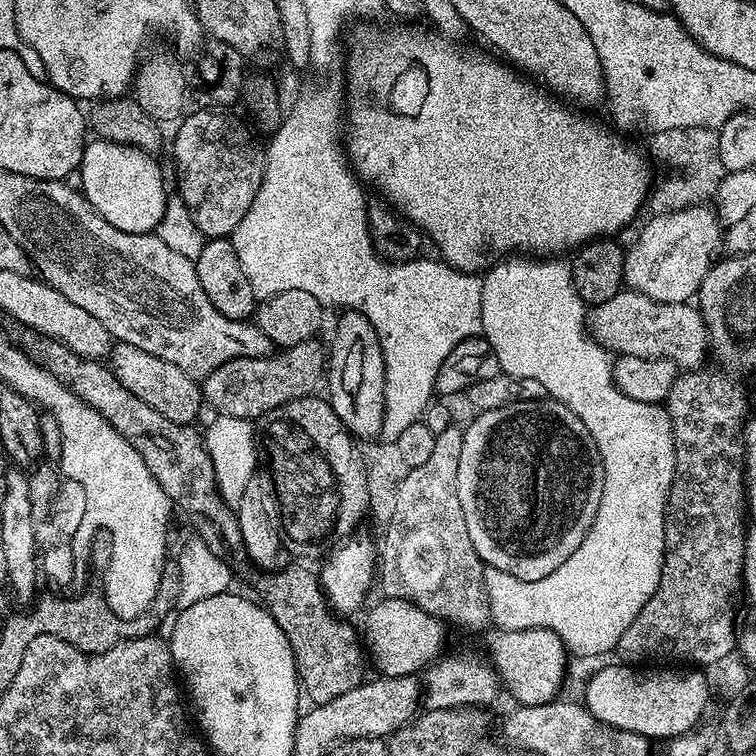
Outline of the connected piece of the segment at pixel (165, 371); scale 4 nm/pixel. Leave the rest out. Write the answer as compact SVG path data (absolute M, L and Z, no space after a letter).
M116 342L110 353L110 367L116 380L122 382L134 398L142 398L150 410L158 410L158 414L170 418L170 422L192 424L200 412L200 404L202 408L202 388L197 377L186 374L186 370L178 370L178 366L174 366L174 362L166 362L166 358L146 354L146 350L138 350L138 346Z

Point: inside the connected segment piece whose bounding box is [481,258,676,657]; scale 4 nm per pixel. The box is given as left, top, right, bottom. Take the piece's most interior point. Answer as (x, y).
(530, 308)

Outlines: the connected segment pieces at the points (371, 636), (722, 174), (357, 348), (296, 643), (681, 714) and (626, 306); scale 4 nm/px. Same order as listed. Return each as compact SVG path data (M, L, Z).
M383 597L380 600L366 616L364 644L371 663L373 660L381 675L390 677L411 676L419 673L418 670L423 671L443 651L443 623L405 599Z
M682 127L673 130L664 130L652 132L648 142L649 155L651 154L664 161L670 162L674 167L680 168L686 172L686 178L680 178L676 184L664 184L660 189L656 189L649 195L648 208L650 212L655 216L661 216L664 213L674 213L678 210L691 208L696 204L707 203L710 199L716 195L716 190L726 177L728 171L721 160L720 154L720 136L719 131L714 128L708 127Z
M344 314L326 356L326 399L334 414L361 441L380 436L384 416L384 354L379 336L366 317Z
M289 566L275 572L264 572L256 580L256 592L259 603L267 608L268 613L274 618L274 622L278 622L278 626L282 626L282 634L286 634L286 638L290 642L290 650L294 654L296 674L300 678L303 695L307 699L309 696L313 705L334 702L334 698L346 694L346 690L354 690L354 686L358 686L365 679L365 649L359 639L356 641L355 630L344 621L347 619L334 614L324 589L321 587L319 575L315 571L312 573L308 568Z
M623 662L606 666L590 678L582 703L594 718L598 718L598 722L642 734L653 742L668 742L689 735L695 729L692 727L703 718L708 699L714 696L709 681L700 670L681 670L676 666L657 668L660 668L657 672L648 672L652 670Z
M616 290L609 300L596 308L596 340L604 348L616 352L617 357L637 356L654 358L661 356L676 363L677 369L695 370L709 359L708 331L699 307L670 302L654 302L631 290Z

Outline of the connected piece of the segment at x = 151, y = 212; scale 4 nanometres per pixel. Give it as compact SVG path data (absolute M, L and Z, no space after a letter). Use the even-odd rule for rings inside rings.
M99 138L89 141L83 152L79 171L80 191L100 217L130 234L151 235L165 214L168 192L156 158L148 152Z

